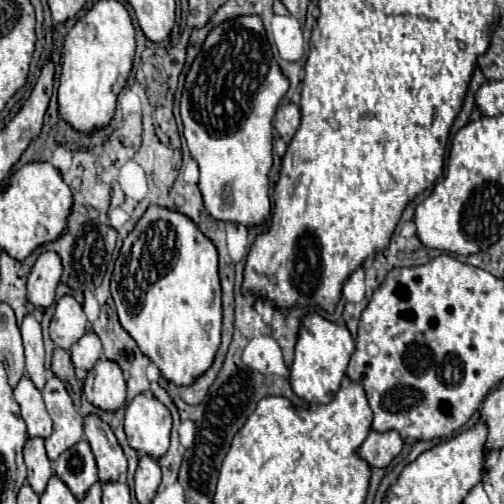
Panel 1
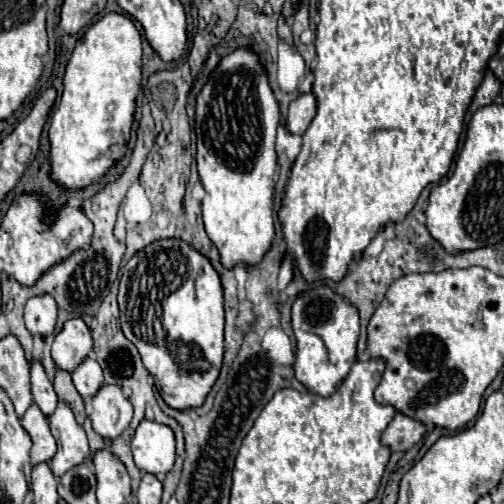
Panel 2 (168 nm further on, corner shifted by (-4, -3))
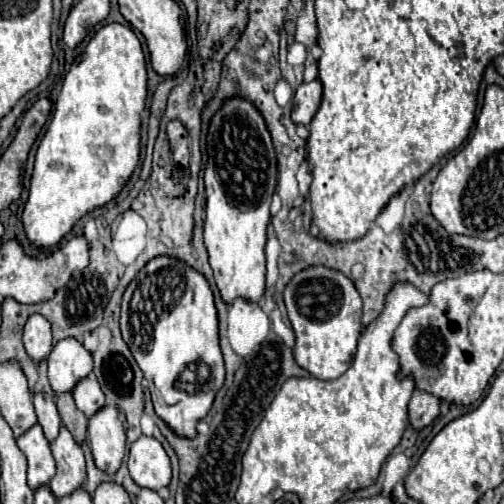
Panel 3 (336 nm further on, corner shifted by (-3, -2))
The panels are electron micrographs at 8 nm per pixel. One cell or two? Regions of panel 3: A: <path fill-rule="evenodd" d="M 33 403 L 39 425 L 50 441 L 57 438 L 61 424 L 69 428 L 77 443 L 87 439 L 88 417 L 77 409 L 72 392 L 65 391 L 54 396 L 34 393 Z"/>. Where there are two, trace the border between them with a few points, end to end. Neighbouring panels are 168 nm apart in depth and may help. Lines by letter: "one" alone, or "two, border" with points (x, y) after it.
A: two, border (54, 396), (54, 403), (62, 423)

